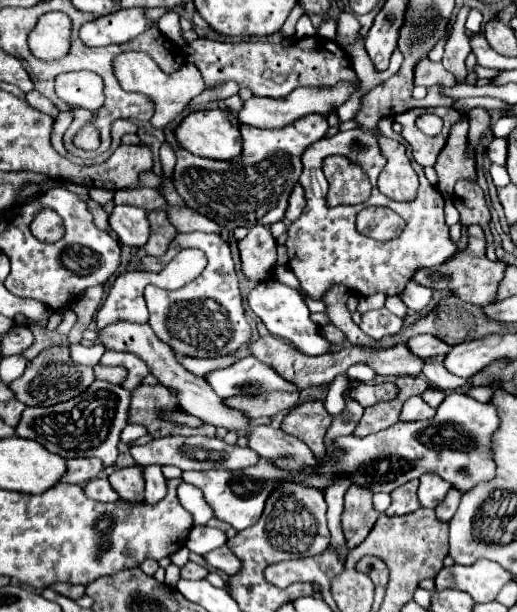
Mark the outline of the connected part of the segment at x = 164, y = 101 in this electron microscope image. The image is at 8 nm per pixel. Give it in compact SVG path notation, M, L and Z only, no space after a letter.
M125 52L115 58L113 62L114 74L118 79L120 86L126 92L139 92L147 94L153 104L155 104L155 114L151 118L151 124L157 128L163 128L169 124L173 118L179 116L179 112L205 90L205 82L201 78L201 72L193 64L185 64L173 74L165 74L157 68L157 64L143 52Z

